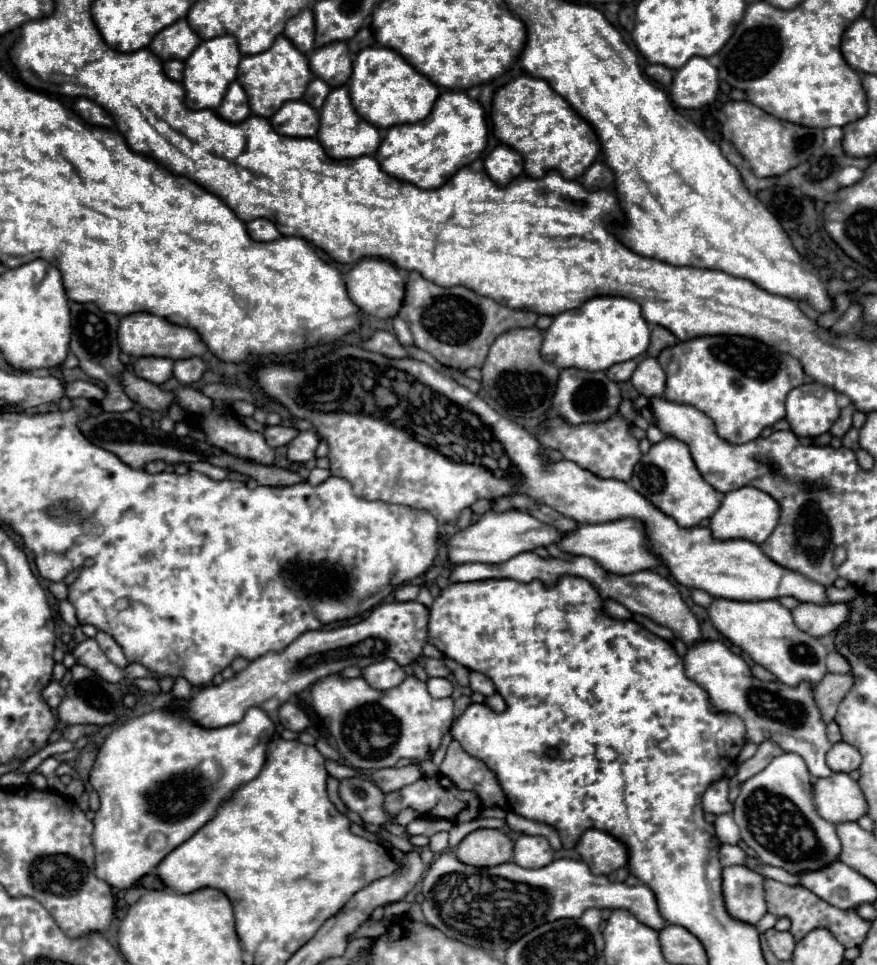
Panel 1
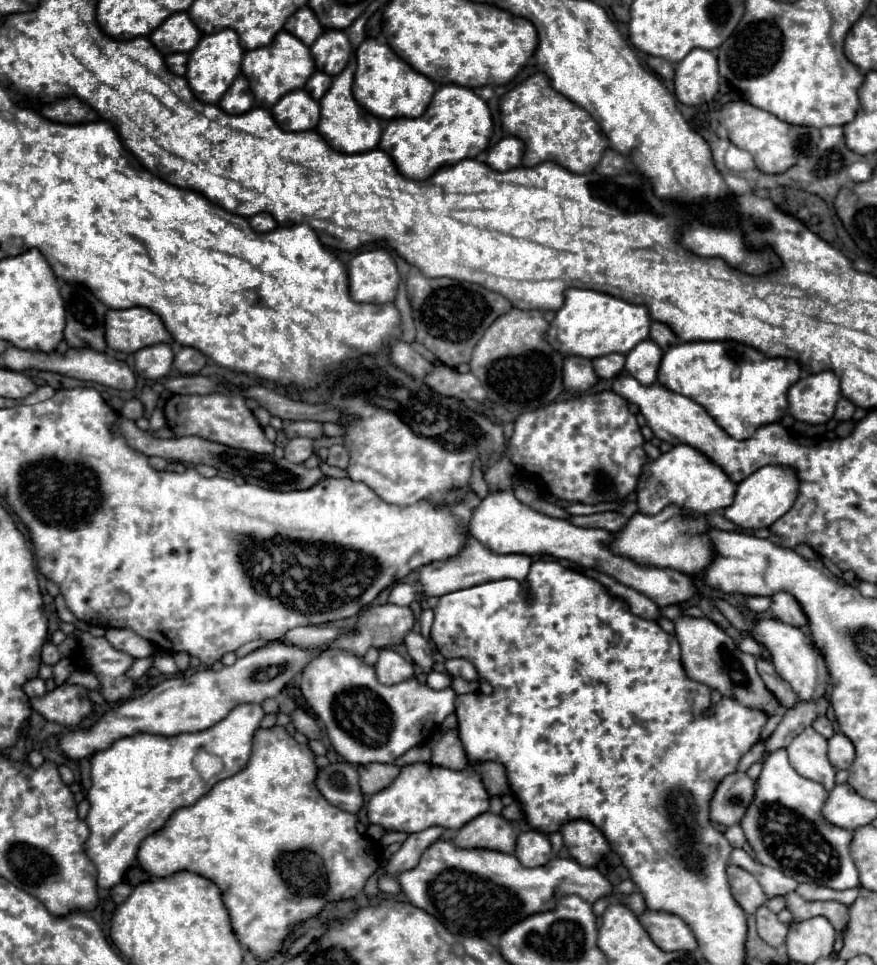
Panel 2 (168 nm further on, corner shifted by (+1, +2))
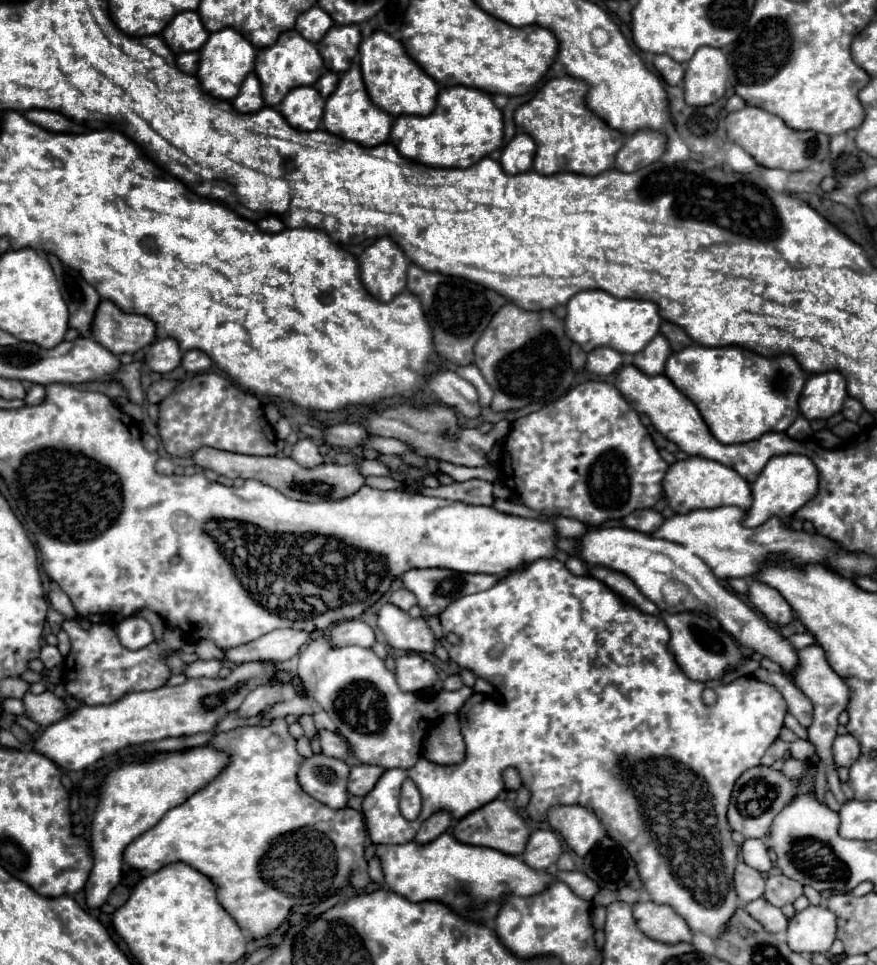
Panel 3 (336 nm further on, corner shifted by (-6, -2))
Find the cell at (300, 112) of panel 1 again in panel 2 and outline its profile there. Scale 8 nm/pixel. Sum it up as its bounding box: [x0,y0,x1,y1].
[272,90,320,130]

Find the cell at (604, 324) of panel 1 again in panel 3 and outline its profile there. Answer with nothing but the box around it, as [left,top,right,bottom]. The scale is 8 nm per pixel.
[565,290,661,354]

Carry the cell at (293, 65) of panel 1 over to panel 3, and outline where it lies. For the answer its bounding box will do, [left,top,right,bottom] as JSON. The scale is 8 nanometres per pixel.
[255,30,323,108]

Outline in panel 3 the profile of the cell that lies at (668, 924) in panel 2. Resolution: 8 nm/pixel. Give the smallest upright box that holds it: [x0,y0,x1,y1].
[633,902,691,944]

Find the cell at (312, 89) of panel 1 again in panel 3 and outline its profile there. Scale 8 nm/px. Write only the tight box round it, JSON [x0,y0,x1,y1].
[315,72,339,98]

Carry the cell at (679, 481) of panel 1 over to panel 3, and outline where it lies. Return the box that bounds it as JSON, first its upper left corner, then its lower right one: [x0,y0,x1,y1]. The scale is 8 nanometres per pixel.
[663,456,751,514]

